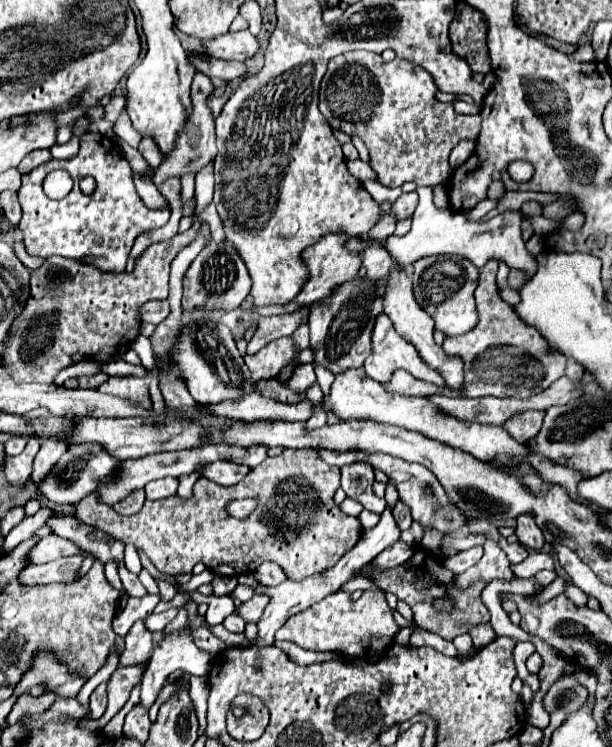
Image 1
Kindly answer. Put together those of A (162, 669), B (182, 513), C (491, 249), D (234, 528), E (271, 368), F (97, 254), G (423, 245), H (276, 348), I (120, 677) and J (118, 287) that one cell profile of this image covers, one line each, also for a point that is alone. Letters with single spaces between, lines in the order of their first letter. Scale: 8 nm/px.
A
B D
C G
E H
F
I
J

